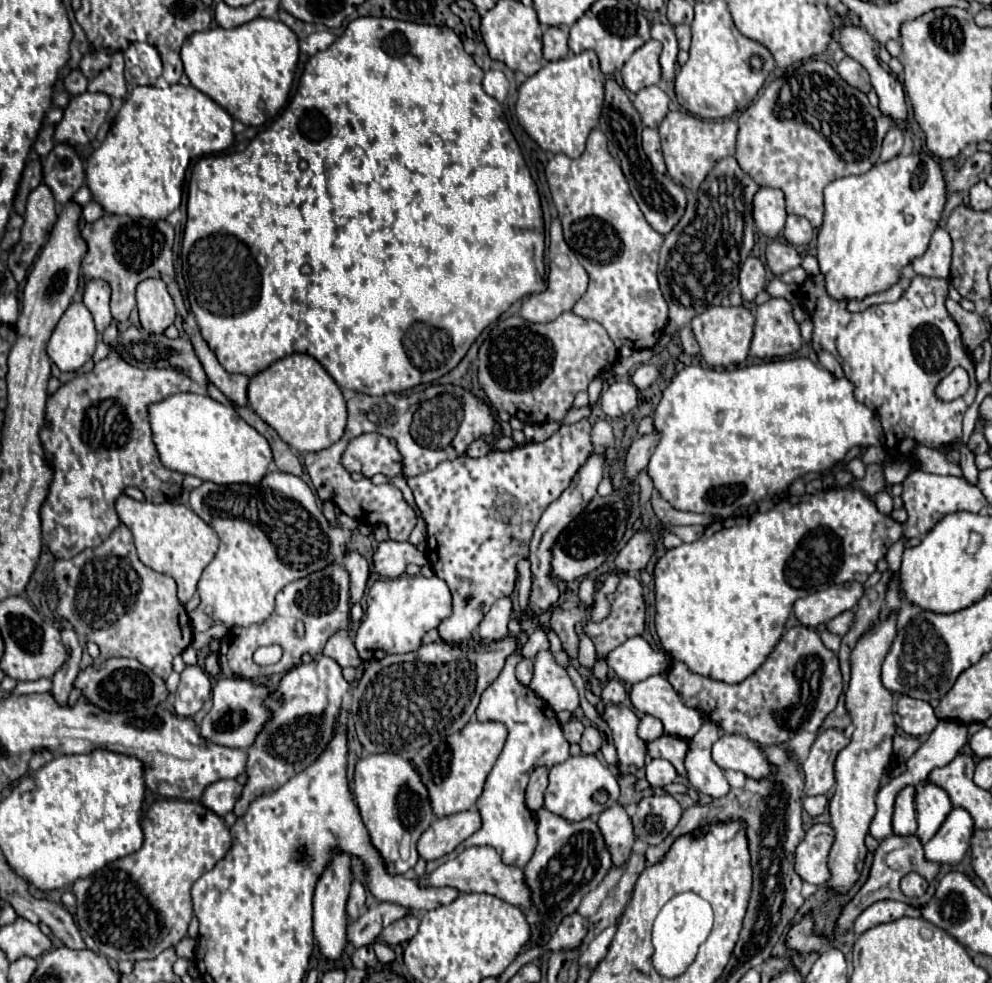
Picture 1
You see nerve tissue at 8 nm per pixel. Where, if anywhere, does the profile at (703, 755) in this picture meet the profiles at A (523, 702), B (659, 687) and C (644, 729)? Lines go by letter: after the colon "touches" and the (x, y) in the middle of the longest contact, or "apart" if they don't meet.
A: apart
B: touches (698, 731)
C: apart

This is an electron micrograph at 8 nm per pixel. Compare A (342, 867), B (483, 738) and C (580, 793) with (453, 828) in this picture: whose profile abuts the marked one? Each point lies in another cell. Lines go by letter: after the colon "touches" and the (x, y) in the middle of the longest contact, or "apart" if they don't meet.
A: apart
B: touches (455, 812)
C: apart

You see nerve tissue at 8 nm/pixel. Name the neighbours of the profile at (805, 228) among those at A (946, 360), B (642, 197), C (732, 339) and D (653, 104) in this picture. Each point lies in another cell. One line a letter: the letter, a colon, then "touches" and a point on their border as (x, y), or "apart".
A: apart
B: apart
C: apart
D: apart

